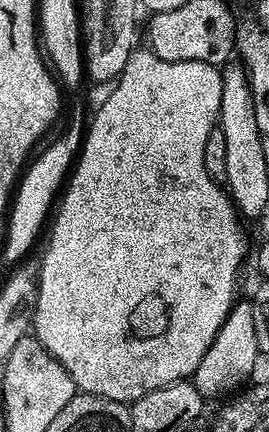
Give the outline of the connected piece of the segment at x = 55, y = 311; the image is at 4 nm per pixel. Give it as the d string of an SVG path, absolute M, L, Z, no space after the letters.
M137 49L132 52L130 61L126 61L124 72L115 80L113 93L101 108L94 111L92 124L87 124L78 158L71 168L70 178L63 188L62 198L50 223L52 232L48 235L44 256L38 259L36 307L32 310L30 324L37 341L64 366L66 373L70 373L77 388L85 395L101 395L131 405L137 399L146 397L146 393L162 389L162 385L191 380L227 315L238 302L236 282L240 279L240 266L248 251L248 239L244 236L244 223L231 195L217 180L210 177L210 173L206 173L204 164L206 141L218 123L222 85L220 67L211 67L208 63L171 63L162 61L162 57L153 51Z

